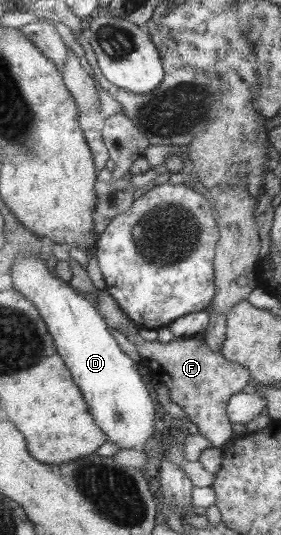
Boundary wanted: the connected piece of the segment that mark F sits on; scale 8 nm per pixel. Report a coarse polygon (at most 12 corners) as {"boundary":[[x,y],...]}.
{"boundary":[[105,289],[94,305],[212,447],[249,372],[202,340],[142,339]]}

